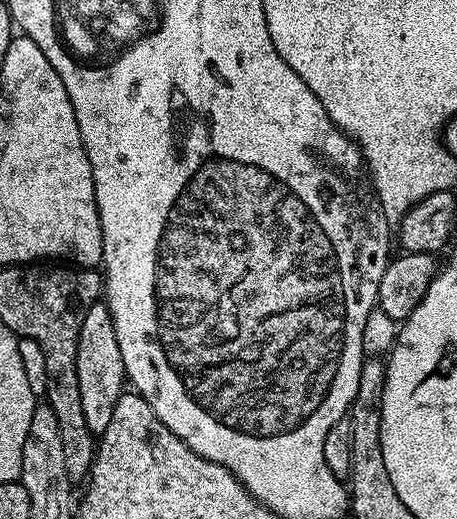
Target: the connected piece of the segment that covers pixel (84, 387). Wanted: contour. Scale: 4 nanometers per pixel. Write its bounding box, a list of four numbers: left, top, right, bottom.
[77,303,125,435]

